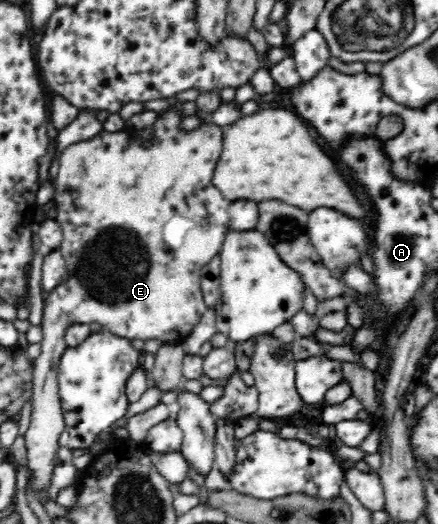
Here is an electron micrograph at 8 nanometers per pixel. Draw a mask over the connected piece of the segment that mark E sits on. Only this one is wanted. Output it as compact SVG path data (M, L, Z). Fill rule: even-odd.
M171 96L169 103L166 109L156 113L157 117L148 130L143 128L140 130L126 130L124 134L106 134L101 132L91 137L91 139L68 145L61 151L61 155L59 155L61 167L59 167L59 173L57 173L57 177L54 179L56 191L53 201L55 202L54 209L57 211L55 220L59 223L63 233L63 241L59 244L58 249L66 261L66 275L61 280L59 290L44 295L45 307L43 309L41 325L43 332L43 339L41 341L42 352L32 363L32 410L29 428L24 435L27 456L26 467L28 467L26 491L34 493L44 503L48 503L48 498L43 497L43 495L47 495L47 491L51 489L53 471L55 471L55 463L57 463L57 457L59 457L59 449L61 449L61 435L65 431L65 418L63 417L63 408L61 407L58 392L58 367L63 352L68 348L64 340L64 333L67 327L73 322L88 324L91 321L97 321L97 323L101 323L103 329L109 330L119 337L129 338L131 340L159 339L165 343L181 344L183 343L183 339L193 331L193 327L201 321L203 313L208 309L202 293L201 269L209 263L209 260L214 255L218 254L222 243L226 239L226 235L230 231L229 217L227 217L229 201L223 197L221 191L213 184L214 172L218 165L221 149L223 149L223 129L213 122L205 122L203 120L195 129L189 131L183 128L181 121L185 117L195 117L195 115L199 115L201 112L195 100L181 100L176 96Z

